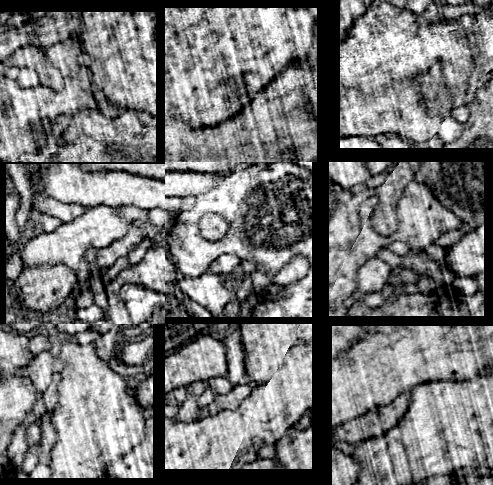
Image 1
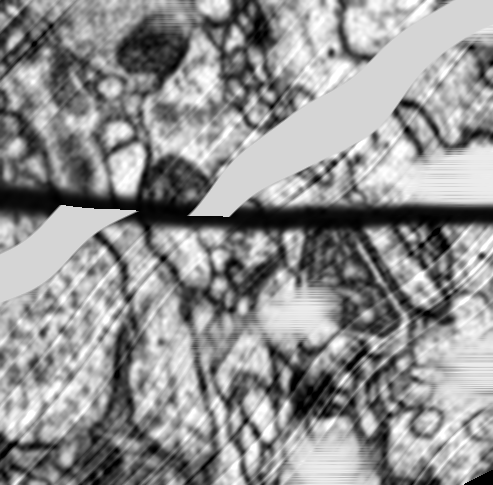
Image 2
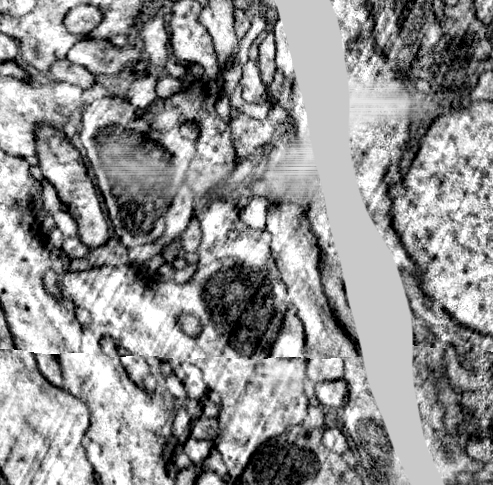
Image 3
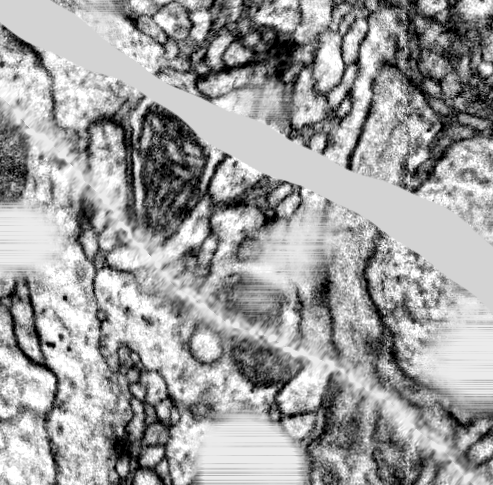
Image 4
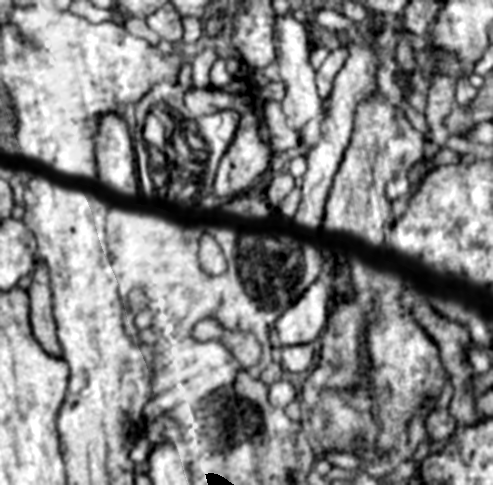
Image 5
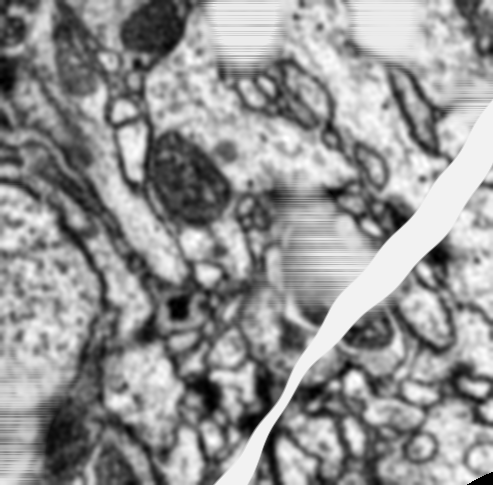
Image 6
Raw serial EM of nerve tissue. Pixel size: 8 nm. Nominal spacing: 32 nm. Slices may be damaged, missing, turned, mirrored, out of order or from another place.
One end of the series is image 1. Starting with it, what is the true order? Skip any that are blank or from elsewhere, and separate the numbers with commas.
1, 5, 4, 2, 3, 6

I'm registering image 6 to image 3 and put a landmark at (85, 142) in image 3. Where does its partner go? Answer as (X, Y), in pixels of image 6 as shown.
(399, 328)

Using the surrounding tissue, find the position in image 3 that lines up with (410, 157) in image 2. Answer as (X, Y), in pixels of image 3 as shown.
(23, 339)

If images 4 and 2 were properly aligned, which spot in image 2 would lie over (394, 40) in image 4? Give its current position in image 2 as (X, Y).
(213, 483)

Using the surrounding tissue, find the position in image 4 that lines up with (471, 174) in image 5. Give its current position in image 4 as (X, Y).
(491, 145)

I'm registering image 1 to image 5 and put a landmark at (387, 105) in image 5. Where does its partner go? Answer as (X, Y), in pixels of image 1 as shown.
(58, 153)

